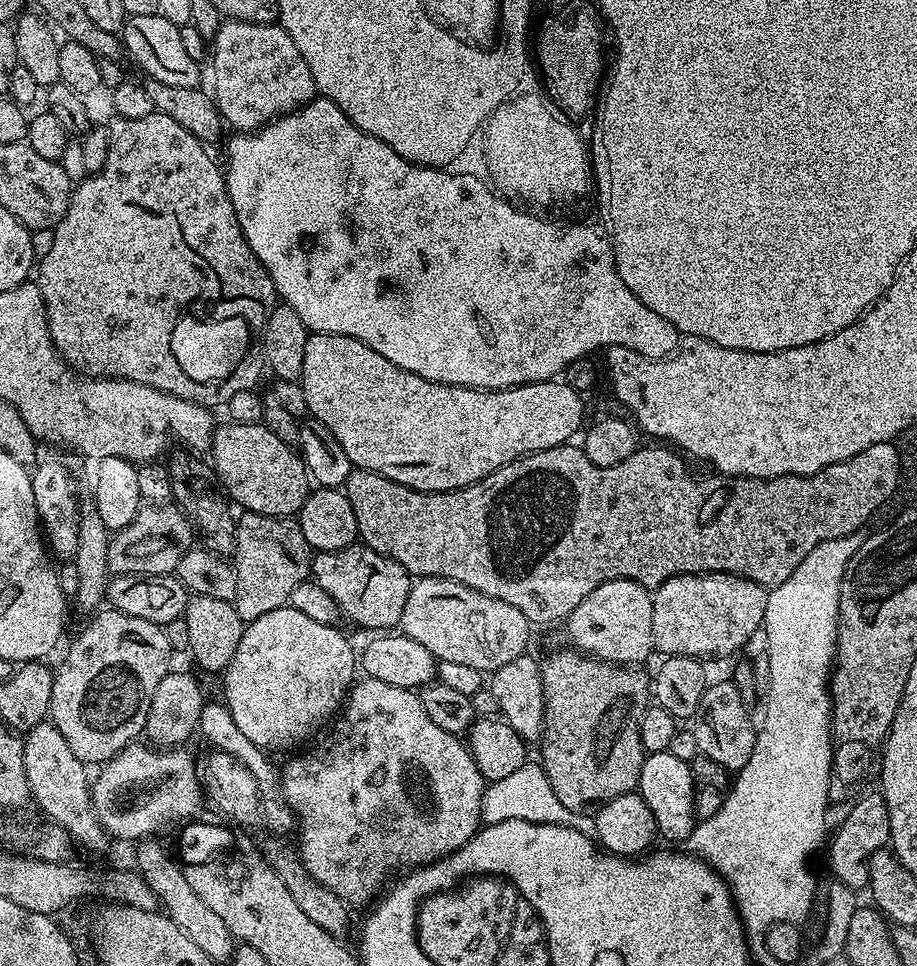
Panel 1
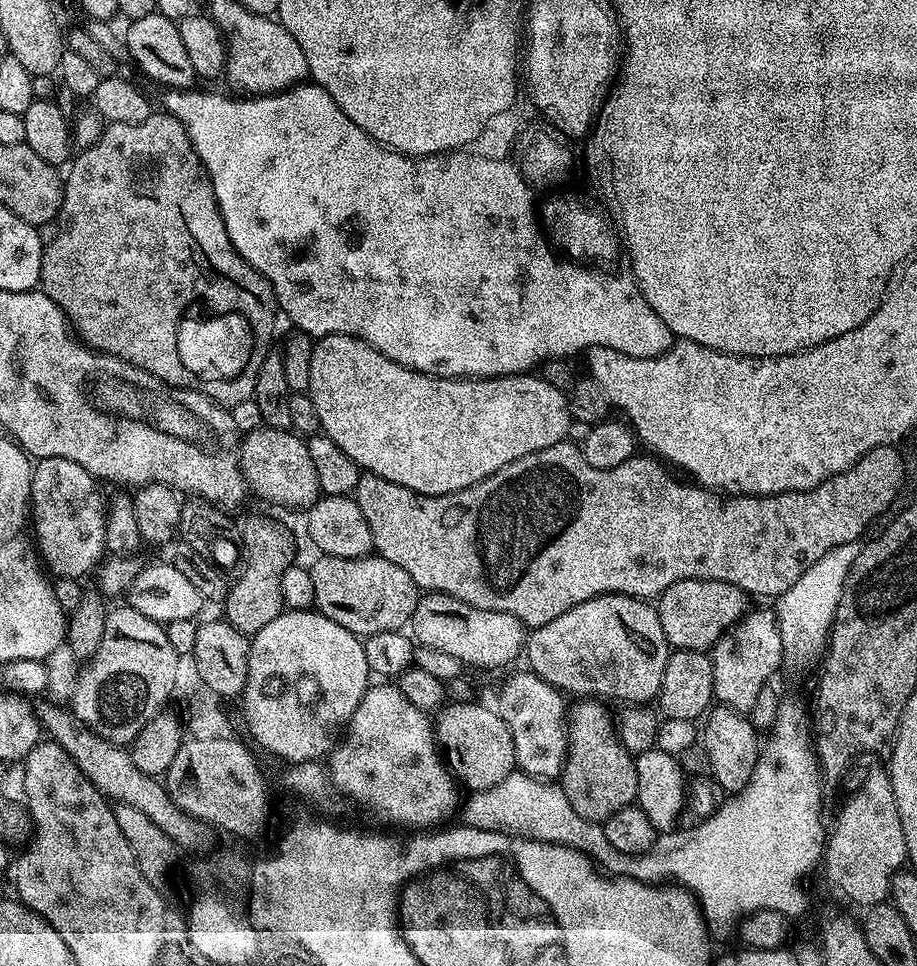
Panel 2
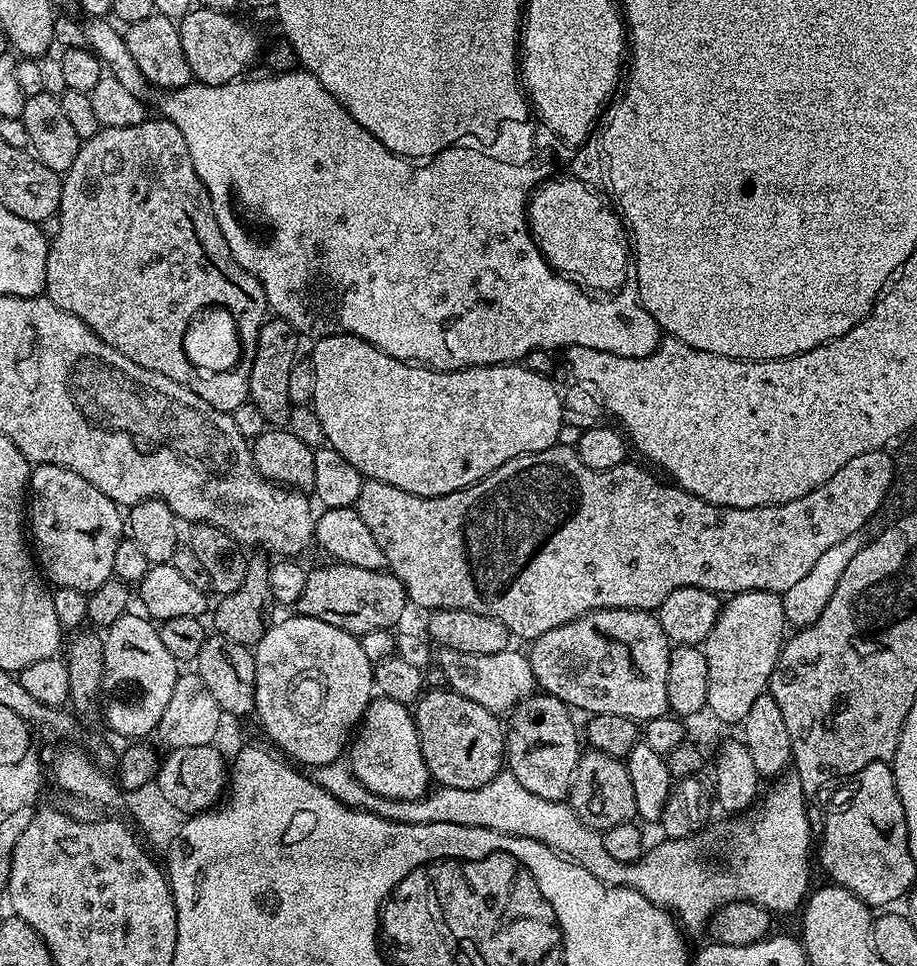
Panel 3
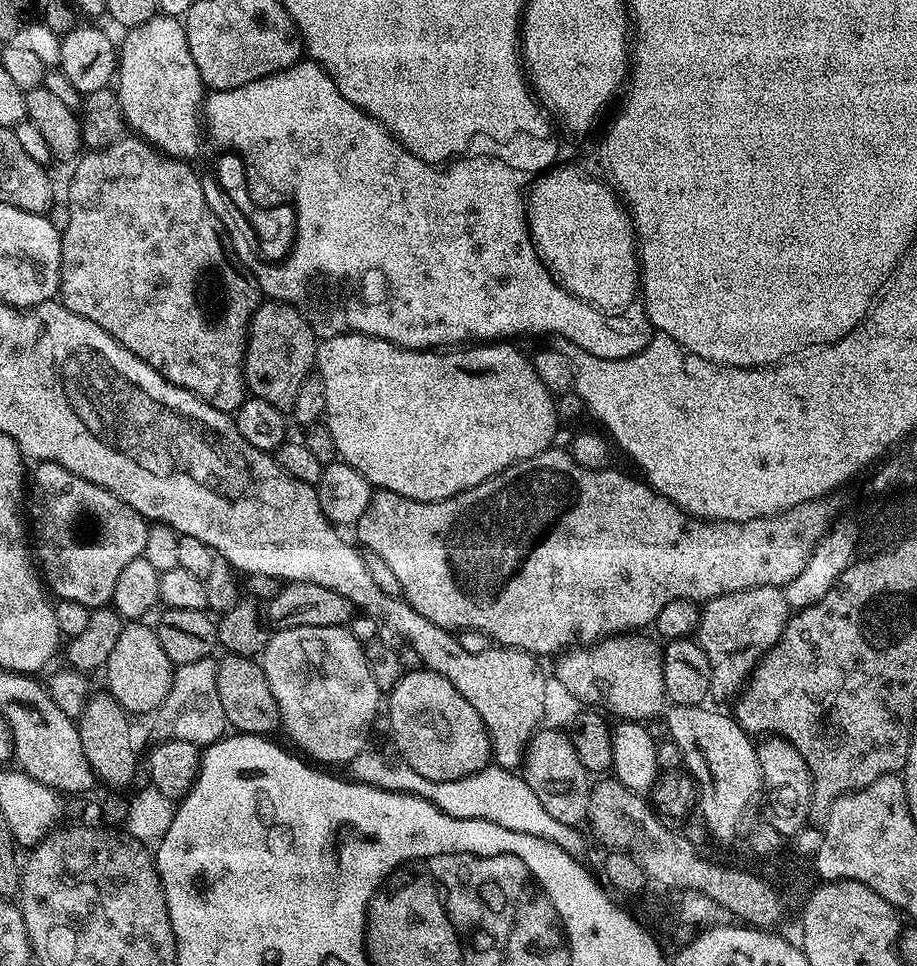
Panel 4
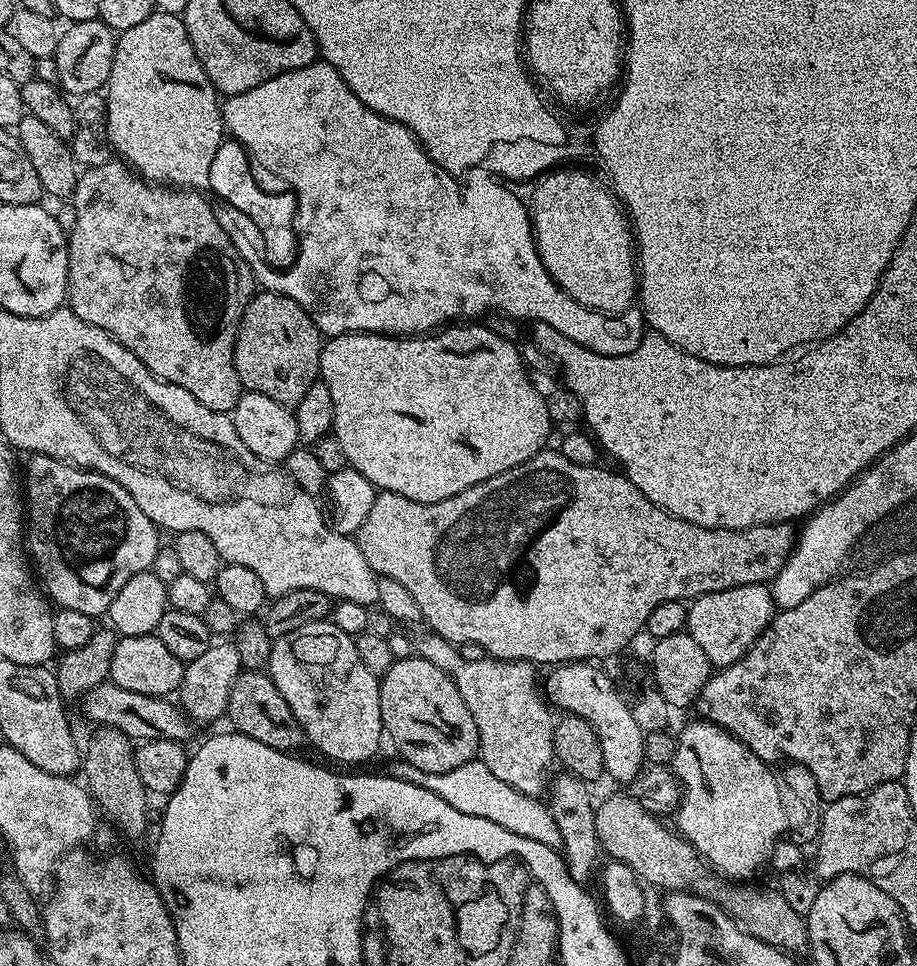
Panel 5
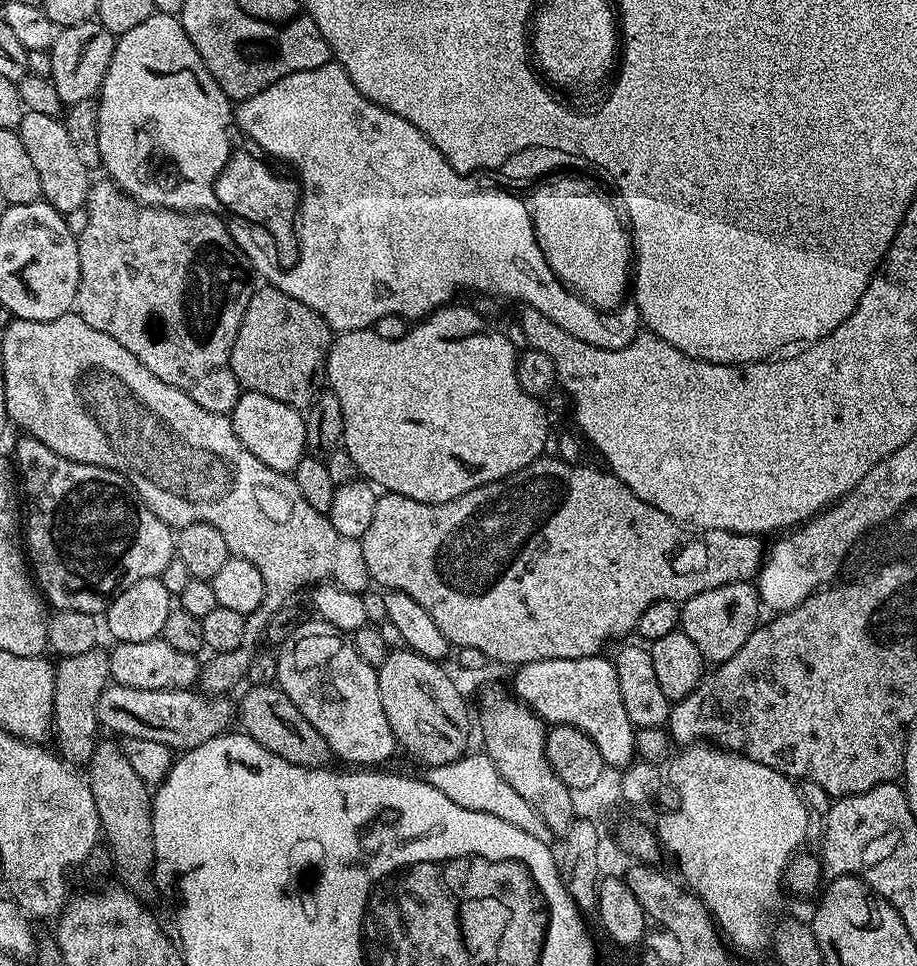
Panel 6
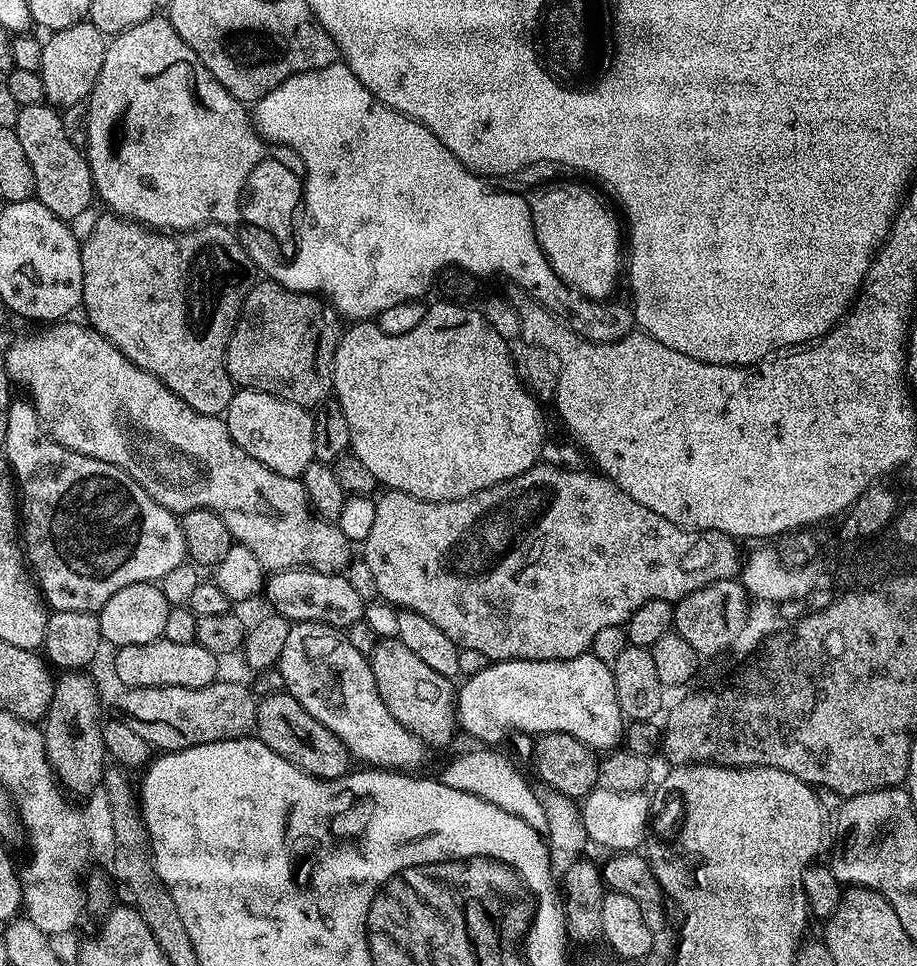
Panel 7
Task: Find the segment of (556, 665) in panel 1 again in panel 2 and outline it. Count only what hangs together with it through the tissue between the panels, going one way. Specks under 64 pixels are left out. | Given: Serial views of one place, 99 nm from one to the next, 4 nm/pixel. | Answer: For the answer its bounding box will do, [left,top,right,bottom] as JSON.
[558,698,638,822]

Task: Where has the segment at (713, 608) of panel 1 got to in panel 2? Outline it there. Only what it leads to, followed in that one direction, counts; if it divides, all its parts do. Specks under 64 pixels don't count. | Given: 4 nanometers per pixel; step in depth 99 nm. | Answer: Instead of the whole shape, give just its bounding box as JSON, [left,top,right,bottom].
[655,580,749,652]

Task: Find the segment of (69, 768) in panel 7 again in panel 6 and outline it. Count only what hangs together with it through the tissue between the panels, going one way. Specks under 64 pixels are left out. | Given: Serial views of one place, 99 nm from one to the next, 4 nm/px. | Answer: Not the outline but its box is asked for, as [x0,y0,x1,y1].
[52,650,110,766]

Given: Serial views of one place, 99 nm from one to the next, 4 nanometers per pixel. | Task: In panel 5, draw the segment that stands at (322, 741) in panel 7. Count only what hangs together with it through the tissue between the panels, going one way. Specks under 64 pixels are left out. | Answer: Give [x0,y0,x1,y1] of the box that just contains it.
[226,671,306,753]

